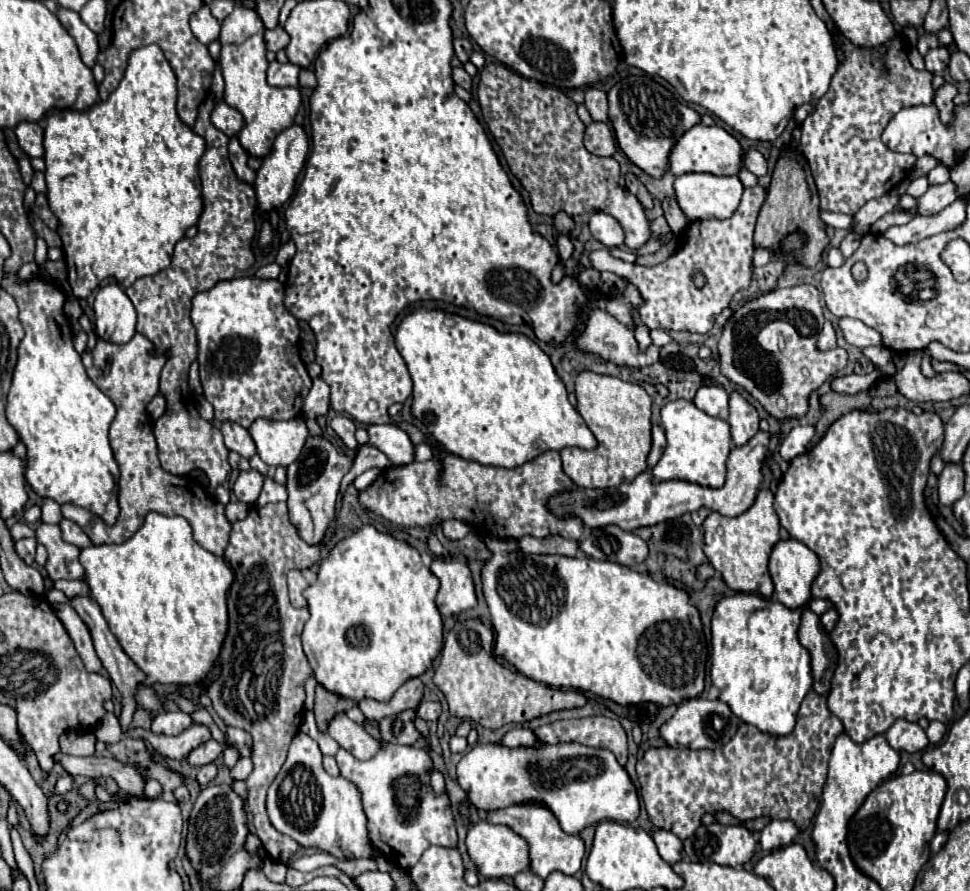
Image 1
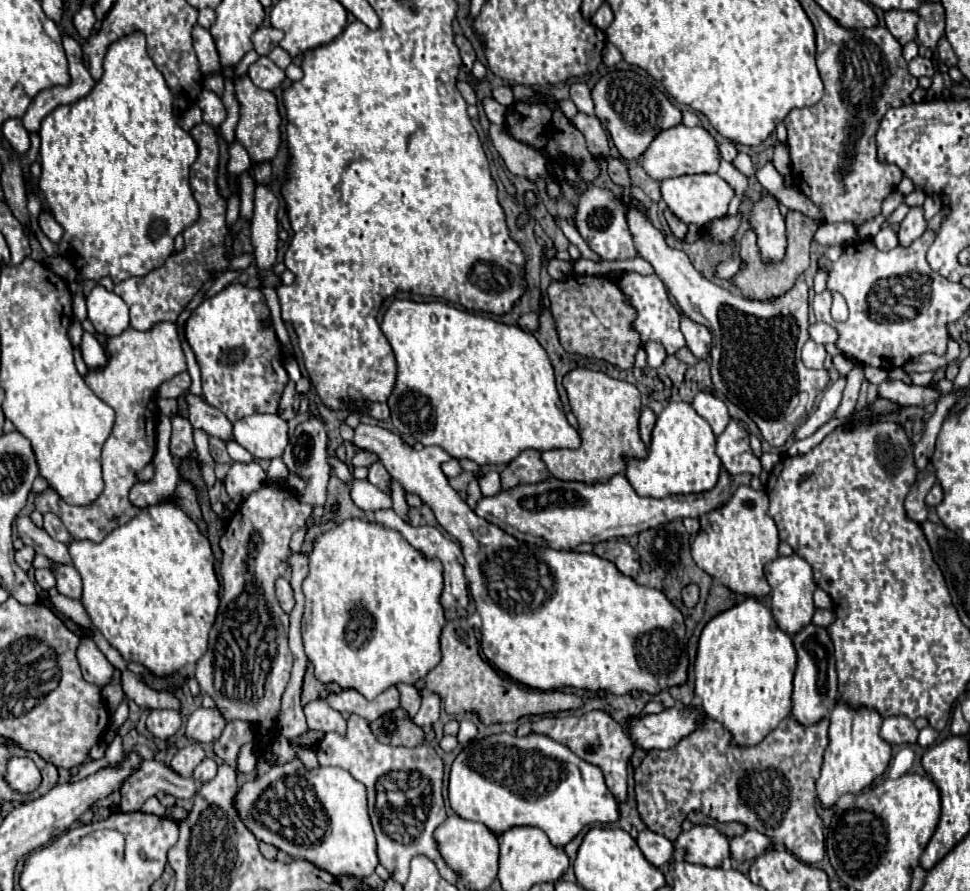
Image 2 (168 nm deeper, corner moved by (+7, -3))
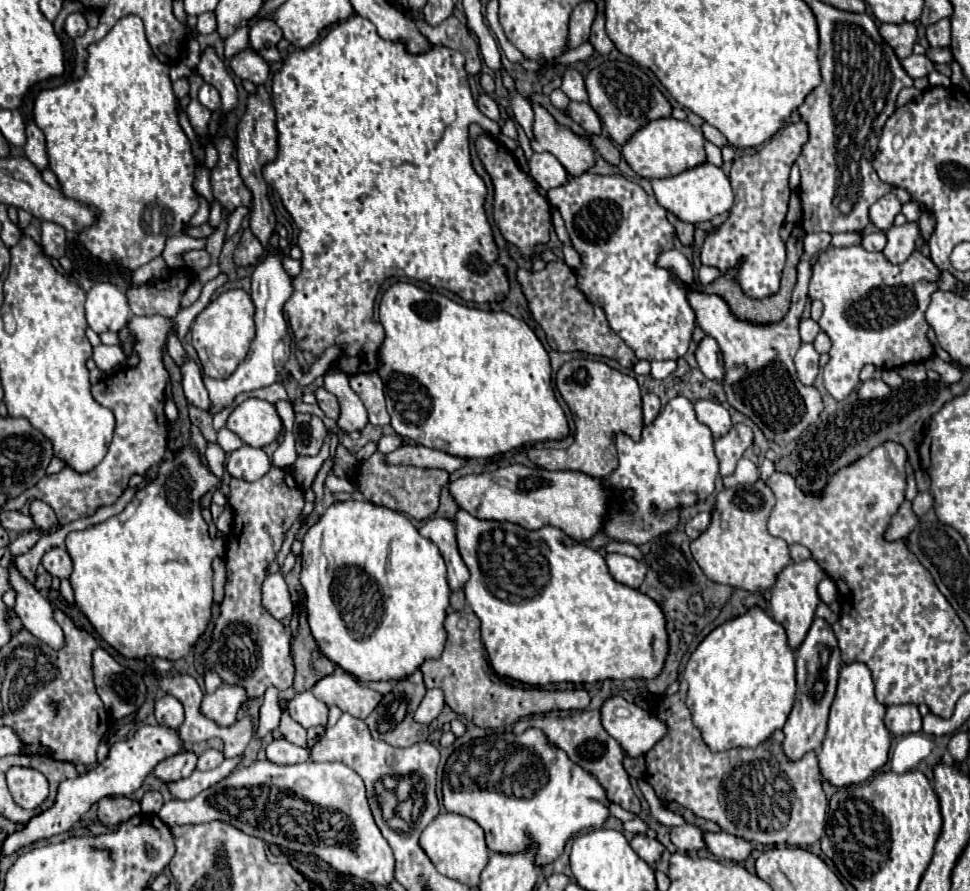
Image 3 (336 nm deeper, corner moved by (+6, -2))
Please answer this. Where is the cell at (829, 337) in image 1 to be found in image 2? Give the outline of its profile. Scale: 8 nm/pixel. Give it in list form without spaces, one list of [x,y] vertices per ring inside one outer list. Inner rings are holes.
[[[807,341],[803,345],[803,355],[801,355],[803,363],[807,369],[823,369],[823,361],[825,361],[825,347],[817,345],[815,341]]]

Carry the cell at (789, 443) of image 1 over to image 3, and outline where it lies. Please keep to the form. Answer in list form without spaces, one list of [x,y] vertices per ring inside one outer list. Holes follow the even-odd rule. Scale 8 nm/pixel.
[[[832,246],[818,254],[812,272],[810,296],[824,302],[818,324],[832,340],[830,362],[824,366],[824,386],[834,400],[850,396],[864,364],[900,368],[934,356],[924,312],[930,306],[930,292],[938,288],[940,270],[930,258],[916,250],[902,264],[890,264],[882,252],[868,252],[862,246]]]

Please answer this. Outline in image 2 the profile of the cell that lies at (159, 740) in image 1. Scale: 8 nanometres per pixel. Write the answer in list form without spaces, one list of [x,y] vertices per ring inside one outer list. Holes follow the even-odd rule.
[[[199,707],[189,715],[185,735],[199,743],[213,743],[223,733],[225,725],[227,725],[227,721],[217,707],[213,707],[213,709]]]

